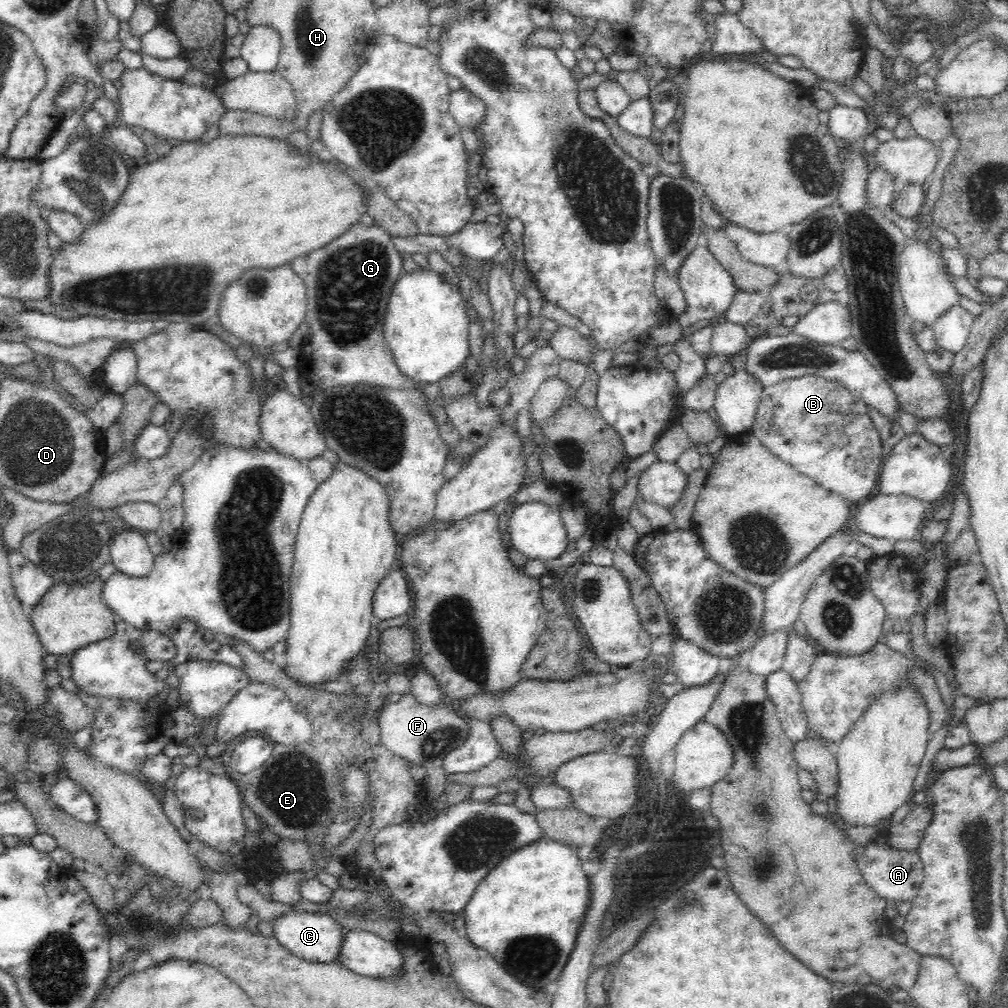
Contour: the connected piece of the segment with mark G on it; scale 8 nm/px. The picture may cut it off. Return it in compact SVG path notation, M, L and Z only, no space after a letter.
M356 223L332 242L327 242L324 246L290 263L292 271L305 285L308 302L305 321L310 327L310 332L300 346L301 356L298 364L300 375L308 376L312 384L317 384L324 390L348 385L368 385L401 392L421 390L413 378L406 376L398 368L394 355L385 342L386 308L394 284L402 274L404 257L392 245L392 239L386 230L374 224L364 226Z

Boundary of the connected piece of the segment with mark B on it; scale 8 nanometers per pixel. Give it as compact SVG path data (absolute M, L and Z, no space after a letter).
M802 375L763 389L750 432L782 462L794 466L826 490L842 495L853 505L874 490L883 462L883 441L868 416L868 408L862 398L854 397L836 381L818 375Z

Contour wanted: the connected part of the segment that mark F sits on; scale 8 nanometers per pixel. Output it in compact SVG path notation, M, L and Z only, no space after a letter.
M409 692L403 694L397 702L386 701L374 717L378 719L378 729L381 733L380 744L395 756L426 769L425 805L431 805L449 786L447 775L443 770L444 757L448 756L452 750L462 746L468 738L469 724L466 719L446 702L426 706L418 703Z

